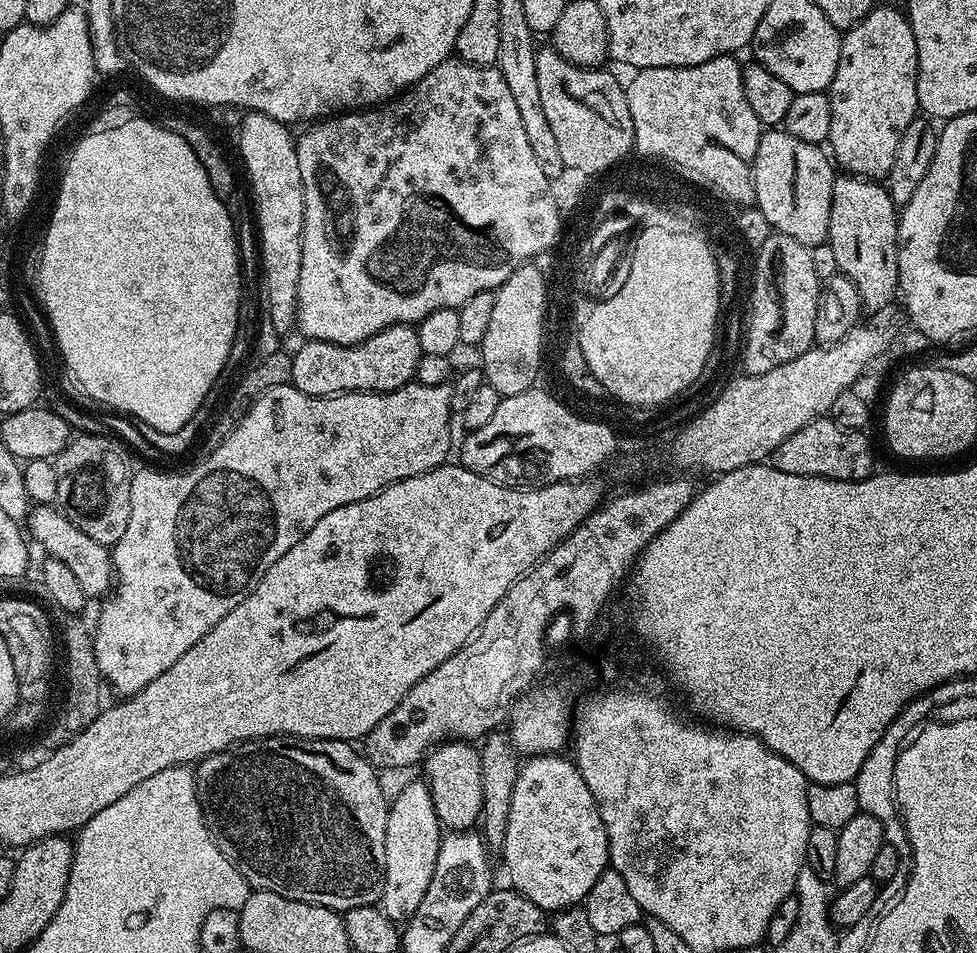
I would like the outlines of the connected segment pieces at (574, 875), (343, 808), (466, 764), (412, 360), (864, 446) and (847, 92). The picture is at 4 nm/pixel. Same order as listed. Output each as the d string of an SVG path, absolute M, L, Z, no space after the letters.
M560 754L534 756L521 763L518 782L514 782L514 802L510 802L510 822L506 826L502 849L504 864L512 879L511 887L549 914L583 902L610 864L608 831L602 822L602 814L598 814L594 794L590 794L590 786L586 786L575 763L564 758Z
M263 736L257 740L245 740L242 744L235 744L224 752L215 752L210 754L206 759L199 761L195 765L194 775L196 777L196 796L200 800L200 808L204 811L204 823L208 825L208 830L212 834L213 840L222 850L222 854L230 861L237 870L244 875L245 880L253 889L262 892L273 892L282 894L282 898L290 898L298 902L307 904L317 904L323 908L331 908L341 914L348 911L349 908L366 906L367 904L379 905L382 894L384 893L384 883L386 882L386 826L388 825L388 810L390 807L389 797L384 797L384 788L380 785L377 769L373 767L371 761L364 754L356 753L351 743L347 740L301 740L299 736Z
M444 742L428 752L423 761L423 779L428 785L428 793L432 799L432 805L436 816L440 819L441 829L448 832L467 832L475 829L480 823L482 814L482 762L480 761L480 749L468 742Z
M391 324L378 334L357 344L331 344L305 339L304 345L291 353L291 383L302 394L341 396L344 392L393 392L413 383L422 355L418 334L411 324Z
M831 418L811 420L802 430L790 434L782 446L772 452L770 463L782 474L795 476L817 476L827 480L865 480L873 475L872 444L863 431L847 432Z
M873 6L866 14L866 18L862 18L862 22L858 22L843 33L840 41L840 61L838 62L838 70L834 70L834 78L827 91L828 97L830 98L830 134L828 135L826 144L830 149L831 159L835 161L839 167L841 164L841 166L844 167L841 169L843 169L845 173L853 176L863 176L865 178L887 177L890 166L894 166L894 158L898 154L898 142L902 138L902 134L906 134L906 126L910 126L910 122L917 119L918 116L920 103L918 102L918 94L916 93L917 70L918 46L914 42L914 30L910 26L907 15L905 15L901 9L899 12L896 8L880 8L880 6Z

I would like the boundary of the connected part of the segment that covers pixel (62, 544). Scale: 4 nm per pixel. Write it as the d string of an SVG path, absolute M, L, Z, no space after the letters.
M33 507L29 511L26 528L30 536L30 531L32 531L31 539L33 541L36 539L48 551L47 555L51 559L61 560L70 566L70 571L77 576L82 590L90 598L100 595L103 597L113 587L114 573L111 551L105 545L94 542L94 538L86 538L86 534L82 534L82 530L78 530L78 526L74 526L74 522L70 522L59 507Z

